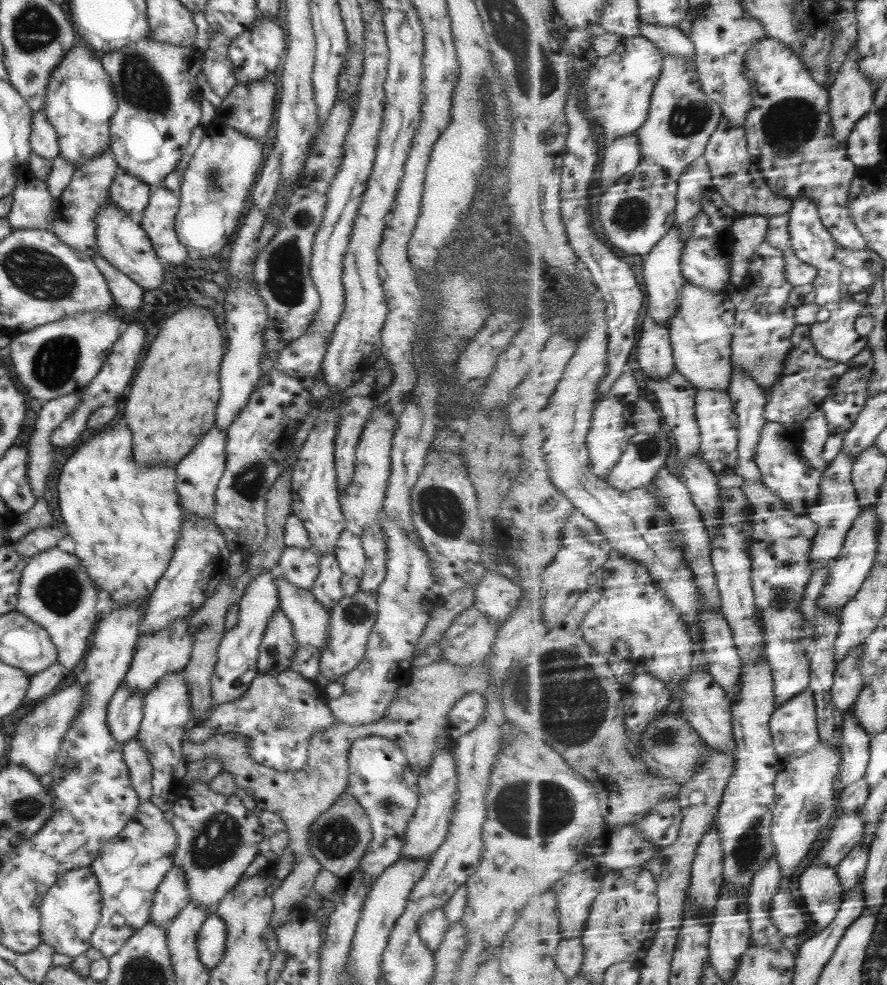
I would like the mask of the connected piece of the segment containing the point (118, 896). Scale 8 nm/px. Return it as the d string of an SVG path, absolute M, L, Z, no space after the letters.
M149 800L141 801L126 826L110 840L106 847L100 850L94 861L90 863L89 867L98 879L103 903L101 920L92 933L90 947L99 950L107 959L119 952L128 938L131 938L134 933L137 933L140 928L150 922L150 910L153 906L156 890L173 866L177 846L176 840L177 836L173 824L164 817L163 810L160 810L160 807L152 804Z

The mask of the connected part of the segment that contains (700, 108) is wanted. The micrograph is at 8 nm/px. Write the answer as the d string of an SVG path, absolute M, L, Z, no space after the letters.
M668 52L663 56L663 75L655 90L651 116L637 133L642 139L643 159L666 167L672 177L679 181L687 168L706 154L712 135L718 130L725 112L719 102L706 94L695 60L690 56L679 58Z

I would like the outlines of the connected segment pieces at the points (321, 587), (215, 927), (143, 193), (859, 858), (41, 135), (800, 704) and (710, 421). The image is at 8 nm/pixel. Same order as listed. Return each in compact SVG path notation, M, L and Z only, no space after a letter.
M334 551L319 555L319 574L316 577L312 594L322 607L332 610L338 601L344 597L341 587L342 571Z
M216 913L208 916L198 931L197 950L199 960L209 969L214 969L226 951L227 927Z
M124 171L114 177L108 198L130 216L130 214L144 212L149 204L152 189L152 186L140 181L138 177L133 177Z
M858 845L840 864L838 872L845 893L864 883L870 862L870 850L870 845Z
M43 110L32 112L30 146L33 154L54 160L59 153L58 135Z
M809 687L794 700L778 707L772 717L771 730L774 735L776 750L782 758L798 757L820 746L819 714L815 691Z
M698 389L698 423L703 435L701 458L719 476L720 489L743 489L745 481L739 476L739 415L736 413L735 403L728 390Z

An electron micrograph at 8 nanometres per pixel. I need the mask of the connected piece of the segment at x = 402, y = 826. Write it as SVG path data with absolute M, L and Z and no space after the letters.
M370 735L356 739L348 751L348 764L345 792L352 794L354 800L364 808L372 830L372 839L358 867L370 883L375 883L388 866L402 858L406 828L419 802L418 777L410 769L406 753L400 745L383 736Z

